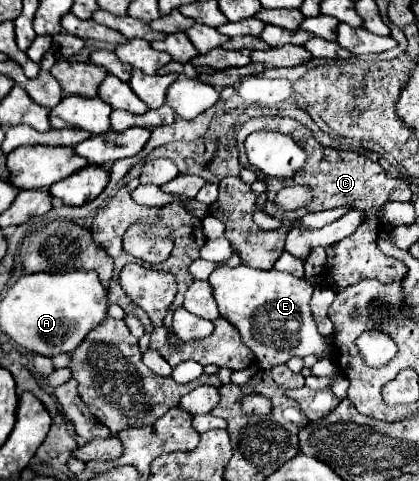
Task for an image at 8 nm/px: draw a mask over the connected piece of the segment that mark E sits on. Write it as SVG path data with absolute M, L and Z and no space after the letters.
M222 265L210 275L208 281L214 289L220 317L230 321L240 331L244 345L252 349L260 369L272 369L274 365L288 363L292 357L328 357L330 347L318 333L314 315L308 305L314 291L314 285L308 281L286 273L252 269L246 265L232 269Z

